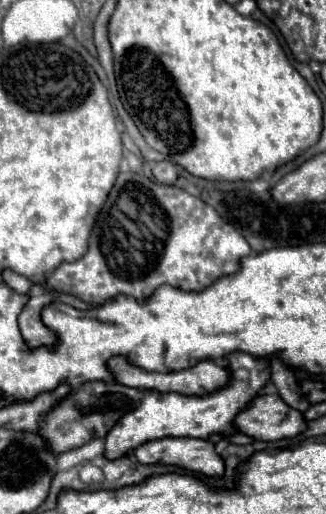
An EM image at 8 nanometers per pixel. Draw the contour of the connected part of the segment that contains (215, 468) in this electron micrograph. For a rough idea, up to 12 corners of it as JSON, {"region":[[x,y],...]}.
{"region":[[164,437],[134,449],[139,463],[166,463],[220,477],[214,445]]}

